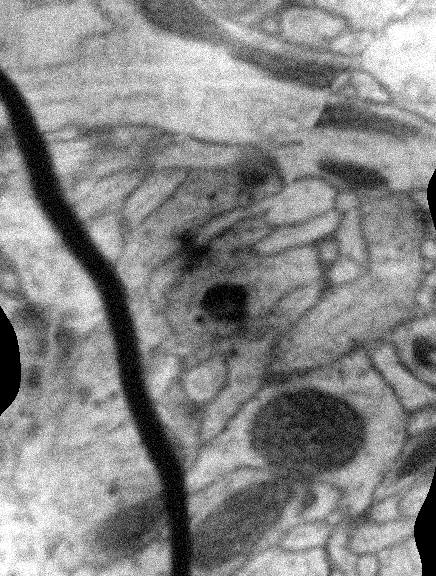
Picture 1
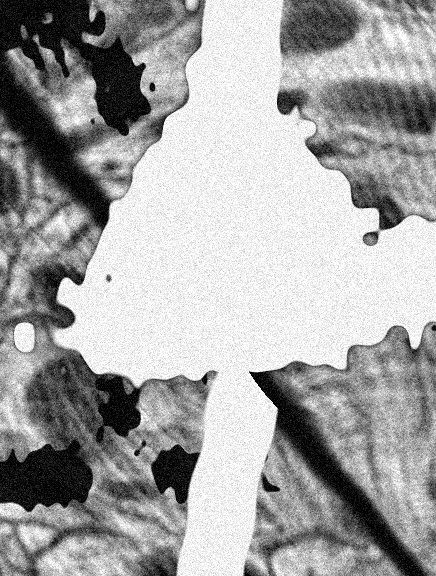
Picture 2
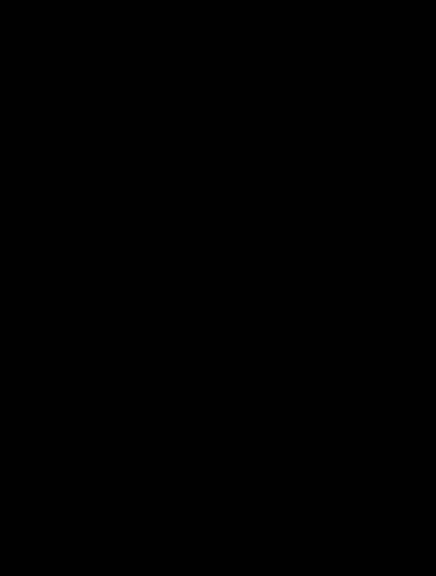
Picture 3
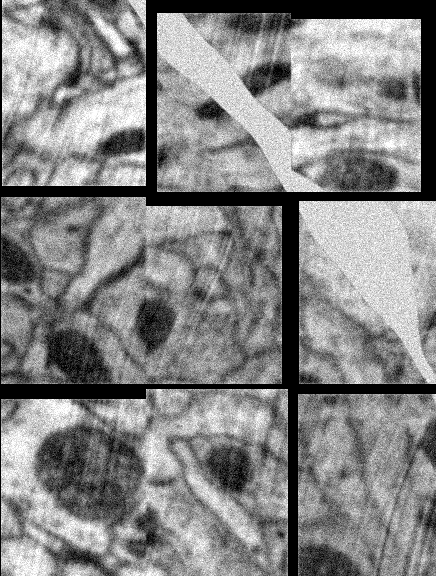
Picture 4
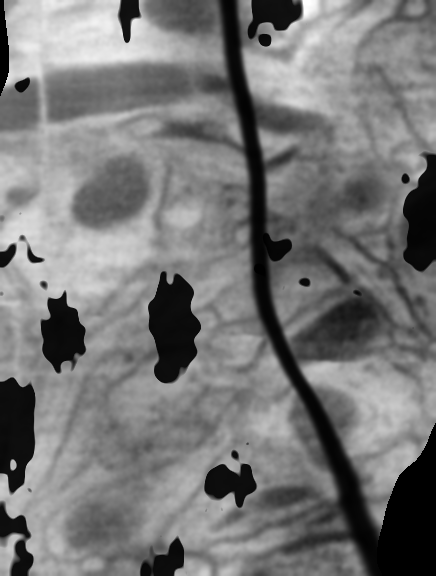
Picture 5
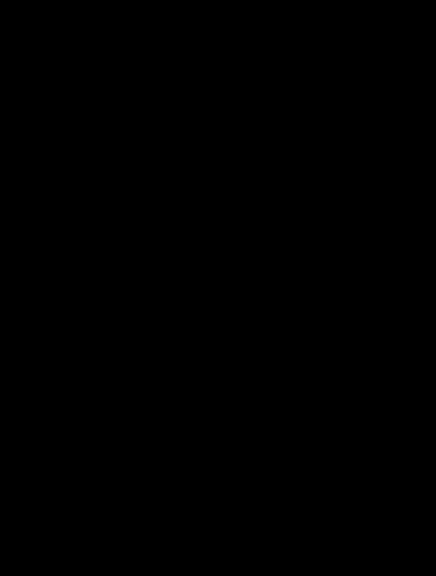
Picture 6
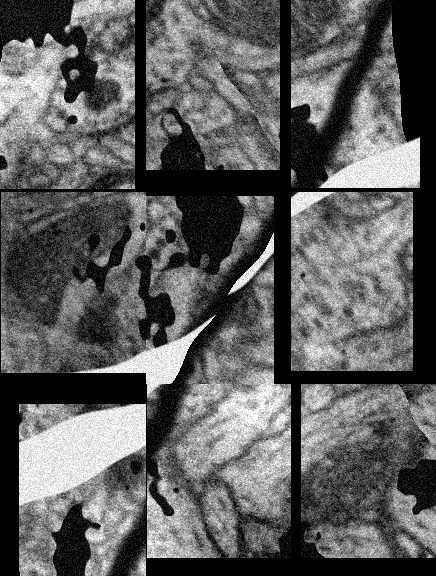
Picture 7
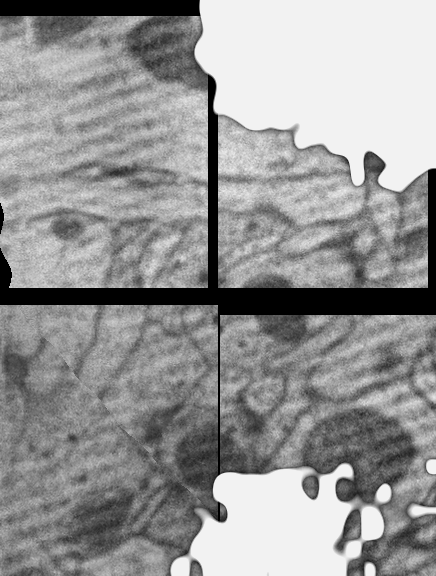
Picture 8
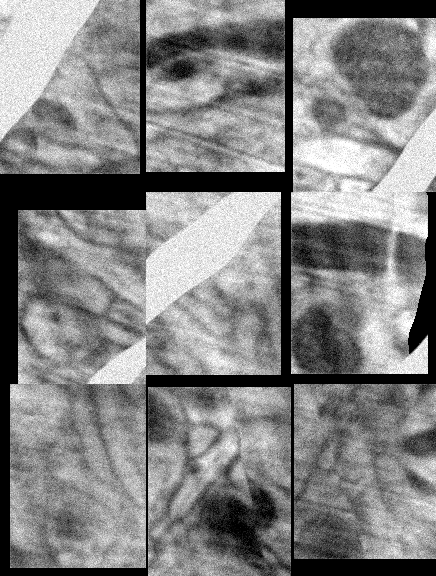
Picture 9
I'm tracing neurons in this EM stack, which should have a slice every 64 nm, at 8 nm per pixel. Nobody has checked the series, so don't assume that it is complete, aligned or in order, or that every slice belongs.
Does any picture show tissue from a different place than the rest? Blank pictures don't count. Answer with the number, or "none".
7

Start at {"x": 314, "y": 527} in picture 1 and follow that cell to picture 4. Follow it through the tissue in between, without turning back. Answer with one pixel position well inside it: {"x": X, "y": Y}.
{"x": 129, "y": 575}

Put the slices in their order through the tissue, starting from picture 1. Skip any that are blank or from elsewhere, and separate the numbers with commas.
1, 8, 4, 2, 5, 9

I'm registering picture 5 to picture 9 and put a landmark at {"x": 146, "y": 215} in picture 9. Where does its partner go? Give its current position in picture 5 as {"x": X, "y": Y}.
{"x": 142, "y": 260}

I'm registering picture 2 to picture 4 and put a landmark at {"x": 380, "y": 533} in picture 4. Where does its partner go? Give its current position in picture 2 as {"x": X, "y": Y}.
{"x": 382, "y": 503}

